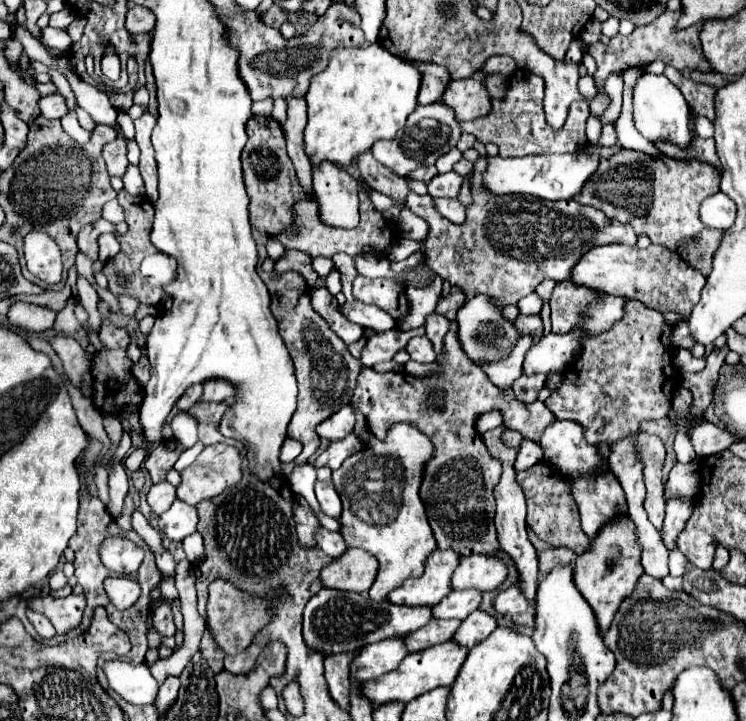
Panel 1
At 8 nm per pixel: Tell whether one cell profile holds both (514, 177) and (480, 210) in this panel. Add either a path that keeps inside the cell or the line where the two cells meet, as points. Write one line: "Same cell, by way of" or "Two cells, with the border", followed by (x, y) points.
Two cells, with the border (480, 158), (485, 158), (487, 162), (486, 171), (482, 174), (482, 186), (488, 194), (494, 196), (532, 195), (547, 201), (572, 200)

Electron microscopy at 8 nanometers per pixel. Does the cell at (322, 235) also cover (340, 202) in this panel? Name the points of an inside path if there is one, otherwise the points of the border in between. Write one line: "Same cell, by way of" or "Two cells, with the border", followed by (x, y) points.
Two cells, with the border (314, 200), (318, 204), (319, 219), (324, 224), (334, 228), (350, 229), (358, 227), (360, 223), (360, 199), (358, 195)

